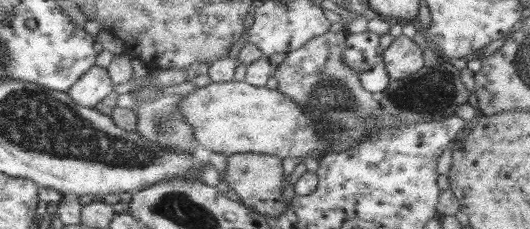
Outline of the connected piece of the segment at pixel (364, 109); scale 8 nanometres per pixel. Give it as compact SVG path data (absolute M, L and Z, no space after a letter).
M329 30L324 34L312 37L306 41L300 48L290 51L288 57L284 59L282 64L277 65L273 75L277 80L277 89L286 94L292 102L296 102L302 108L302 112L310 118L310 122L314 122L315 134L322 139L329 140L329 144L324 149L318 149L310 158L314 160L320 159L328 152L342 152L350 149L355 143L367 132L366 128L370 125L364 121L366 116L374 116L374 124L383 122L385 116L381 109L379 102L372 99L371 92L366 91L360 85L358 73L352 67L346 66L342 61L342 50L344 50L345 35L343 32L330 32Z

